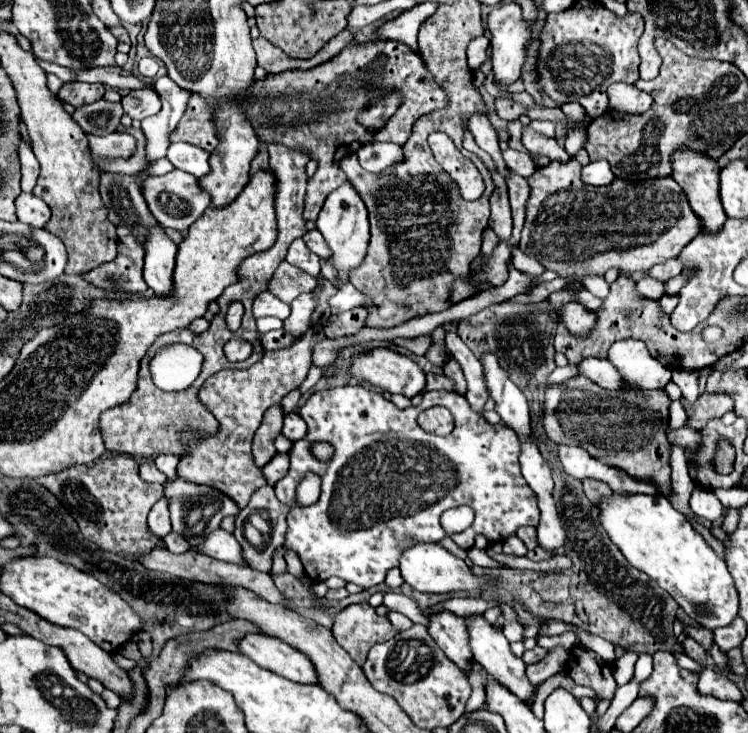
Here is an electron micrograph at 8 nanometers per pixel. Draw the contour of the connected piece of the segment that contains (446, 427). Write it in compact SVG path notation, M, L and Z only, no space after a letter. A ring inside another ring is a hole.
M432 407L420 413L418 417L418 425L434 435L448 435L454 427L454 419L450 415L448 409L444 407Z

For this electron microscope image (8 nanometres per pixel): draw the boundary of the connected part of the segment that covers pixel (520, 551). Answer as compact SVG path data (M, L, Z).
M512 535L512 537L508 537L506 541L504 541L504 549L502 549L506 555L526 555L526 547L524 547L524 543L516 537L516 535Z

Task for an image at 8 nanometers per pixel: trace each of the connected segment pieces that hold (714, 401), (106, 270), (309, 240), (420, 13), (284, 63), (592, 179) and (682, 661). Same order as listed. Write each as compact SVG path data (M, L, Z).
M704 393L698 397L698 401L690 407L686 405L686 411L688 411L688 425L694 427L694 429L702 429L706 427L706 423L710 423L712 419L718 419L722 417L726 411L732 409L732 399L726 397L726 395L710 395L710 393Z
M122 237L118 241L118 255L110 263L102 263L80 277L86 283L106 289L106 291L126 291L126 293L146 293L146 281L142 279L142 259L146 251L132 237Z
M312 229L312 231L306 231L306 235L302 235L302 239L306 241L306 245L308 245L308 249L310 251L314 251L318 257L330 257L330 251L328 251L328 247L326 247L326 243L324 243L324 237L316 231L316 229Z
M426 1L420 3L402 14L396 19L384 23L380 29L376 29L376 35L382 39L402 39L406 45L410 45L414 51L418 49L416 45L416 35L418 27L436 11L436 1Z
M256 37L252 41L252 47L256 51L258 65L262 69L266 69L268 73L282 73L286 69L312 69L334 57L334 55L326 55L326 47L322 47L322 51L318 51L318 55L314 55L310 59L290 59L282 49L274 47L264 37Z
M602 159L602 161L594 161L594 163L586 165L586 167L582 169L582 179L584 179L584 183L588 183L588 185L600 187L600 185L612 183L612 181L614 181L614 173L612 173L610 163L606 163L606 159Z
M674 652L673 655L675 656L678 665L683 669L688 669L692 672L699 673L701 670L701 666L698 662L694 661L687 655L679 652Z

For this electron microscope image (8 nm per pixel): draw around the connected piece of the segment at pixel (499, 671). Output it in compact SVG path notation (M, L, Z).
M464 615L462 617L464 623L466 623L466 631L468 631L468 643L470 643L470 649L472 649L472 655L474 659L486 667L488 675L492 675L496 681L500 681L502 685L506 685L516 697L520 697L522 701L528 701L528 697L532 695L532 685L530 681L526 679L526 665L522 659L514 657L510 647L508 647L508 639L504 637L502 631L498 631L494 625L490 625L484 615Z

